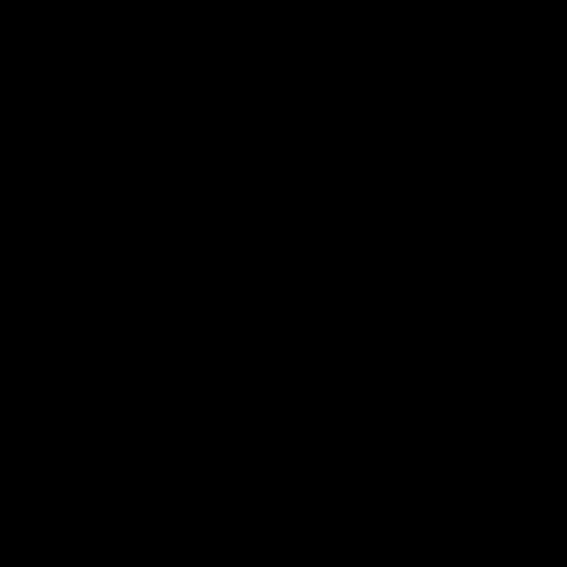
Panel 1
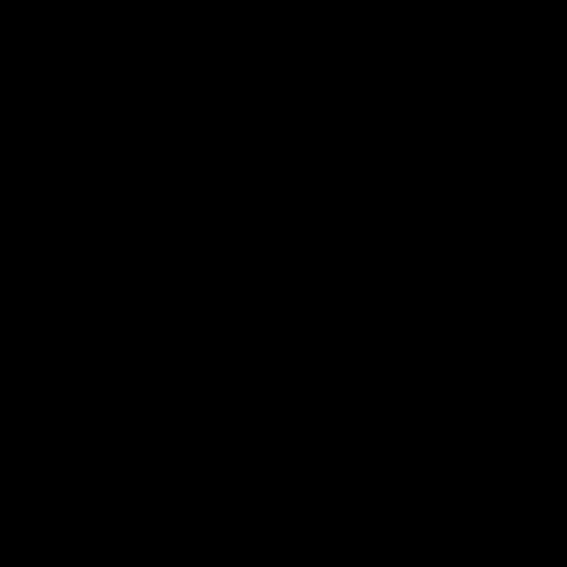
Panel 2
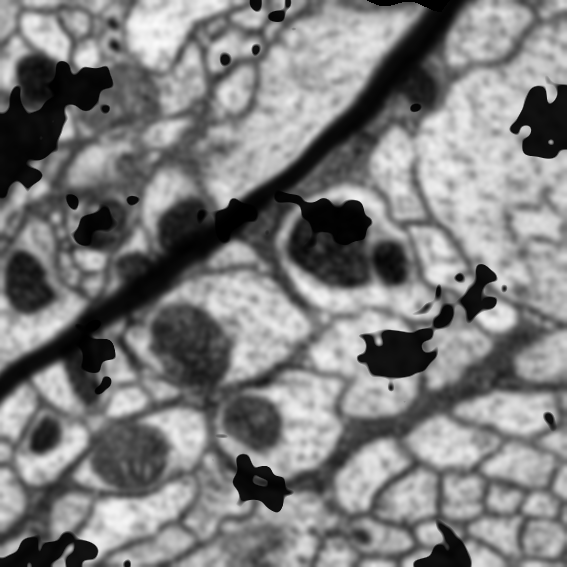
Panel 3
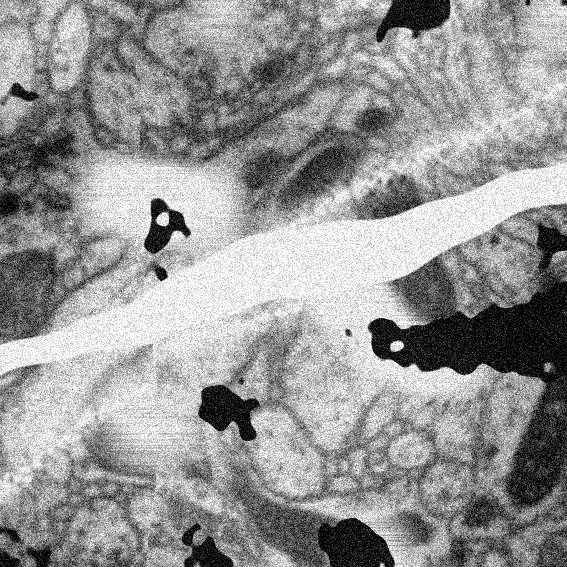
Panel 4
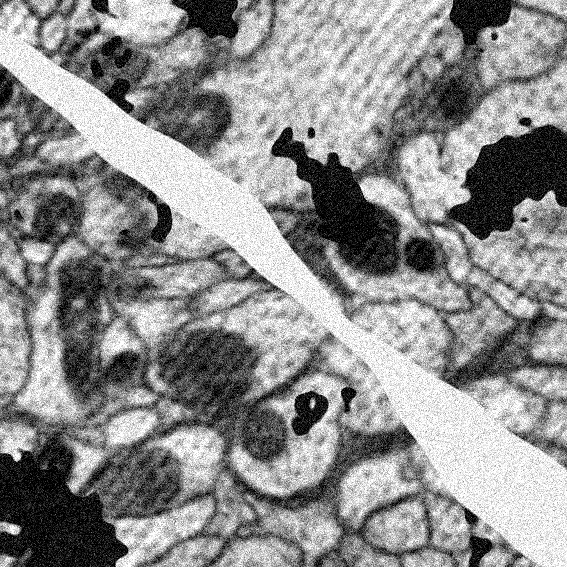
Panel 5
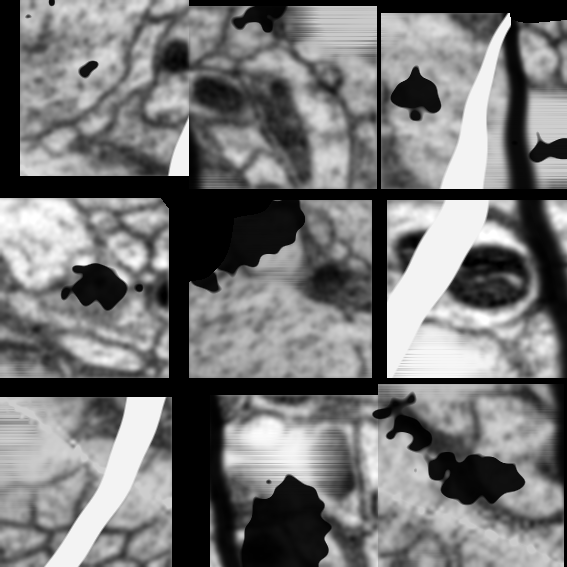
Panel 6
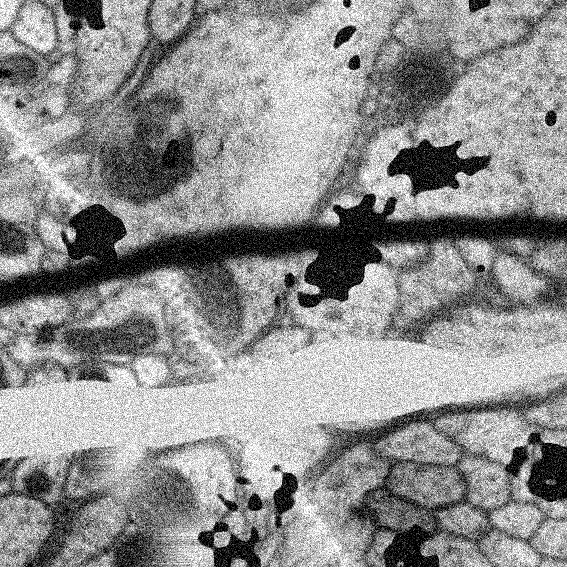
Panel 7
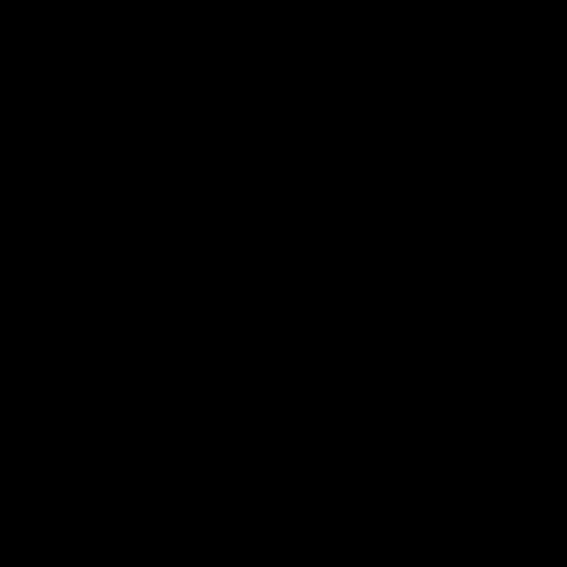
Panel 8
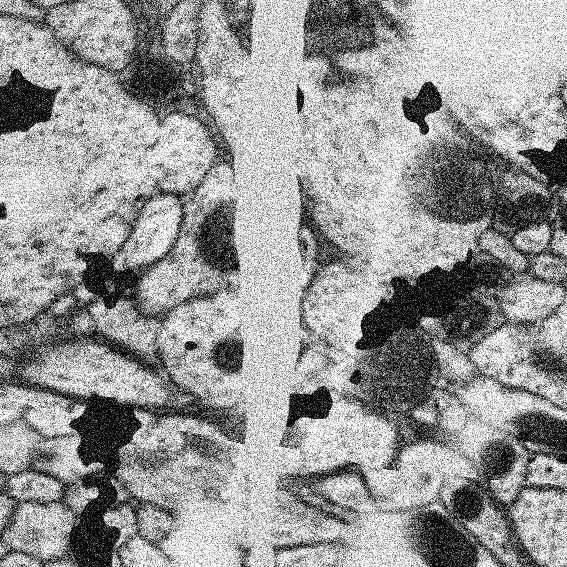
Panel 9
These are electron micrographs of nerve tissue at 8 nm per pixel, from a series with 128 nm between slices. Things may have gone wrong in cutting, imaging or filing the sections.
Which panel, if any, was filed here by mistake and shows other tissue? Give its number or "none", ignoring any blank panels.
4

